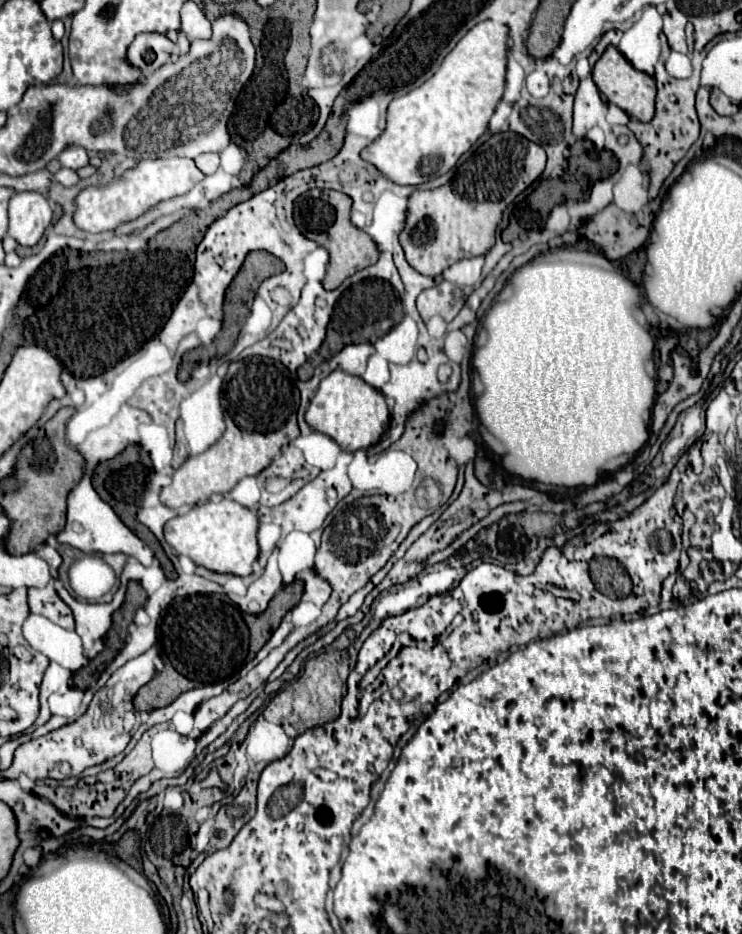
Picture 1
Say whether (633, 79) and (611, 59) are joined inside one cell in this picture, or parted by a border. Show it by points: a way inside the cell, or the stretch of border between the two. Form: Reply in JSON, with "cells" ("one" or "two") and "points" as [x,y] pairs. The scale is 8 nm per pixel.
{"cells":"one","points":[[615,79]]}

